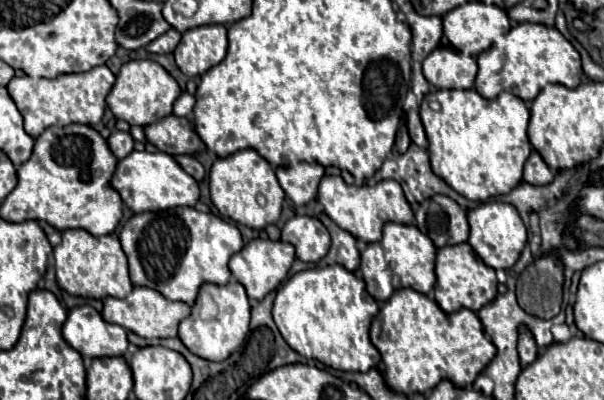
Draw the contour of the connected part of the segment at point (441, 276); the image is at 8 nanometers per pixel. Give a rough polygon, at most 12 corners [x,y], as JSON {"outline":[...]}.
{"outline":[[469,243],[439,249],[435,301],[479,311],[497,295],[495,271]]}

